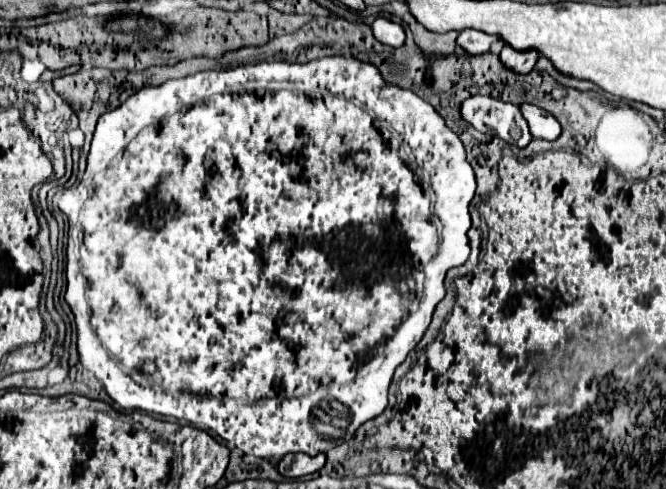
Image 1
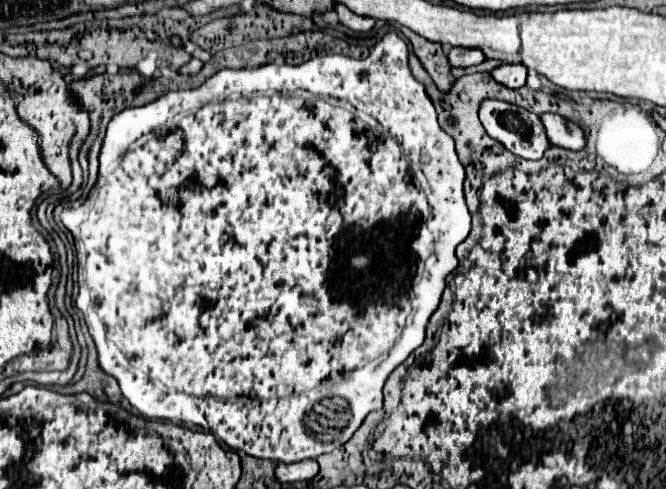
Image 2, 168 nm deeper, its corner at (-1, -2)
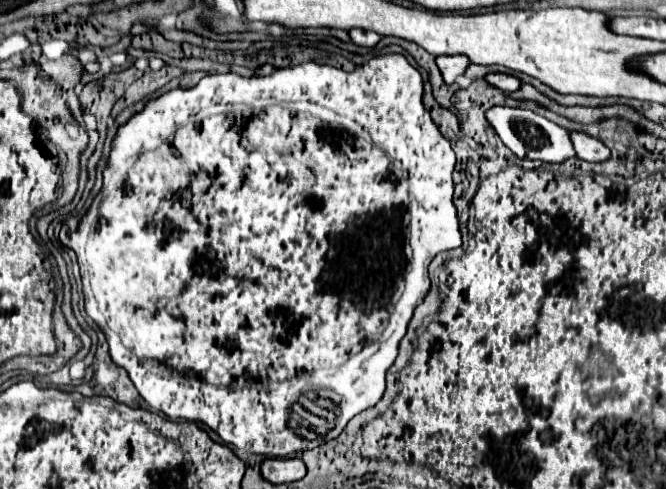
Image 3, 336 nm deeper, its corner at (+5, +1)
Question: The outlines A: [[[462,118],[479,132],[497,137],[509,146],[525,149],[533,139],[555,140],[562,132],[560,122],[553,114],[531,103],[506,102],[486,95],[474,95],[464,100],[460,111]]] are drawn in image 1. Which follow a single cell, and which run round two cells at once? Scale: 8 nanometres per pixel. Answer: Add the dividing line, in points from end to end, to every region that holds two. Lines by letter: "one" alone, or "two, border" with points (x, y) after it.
A: two, border (520, 105), (520, 112), (530, 134), (534, 138)

